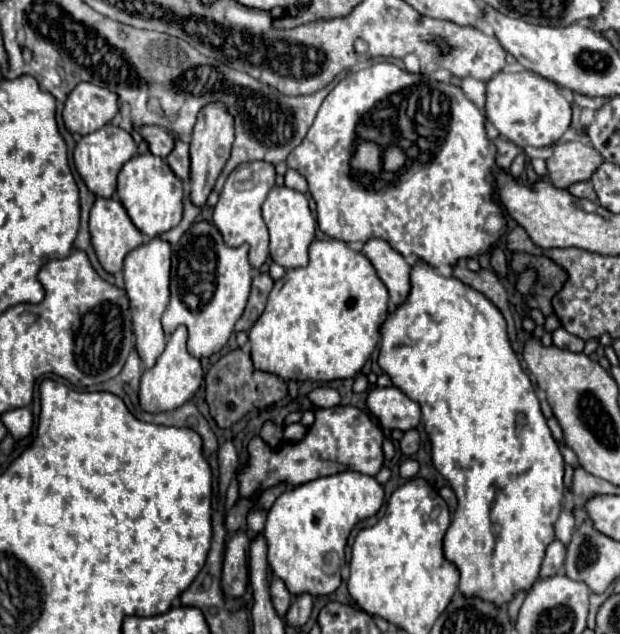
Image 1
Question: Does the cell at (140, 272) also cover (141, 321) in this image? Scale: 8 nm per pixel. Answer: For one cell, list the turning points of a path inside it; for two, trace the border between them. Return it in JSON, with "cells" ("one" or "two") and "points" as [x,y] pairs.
{"cells":"one","points":[[146,312]]}

